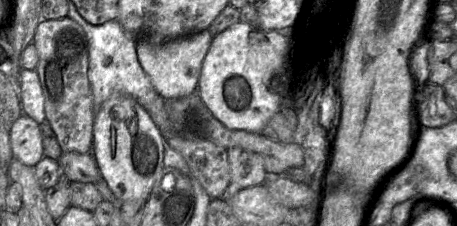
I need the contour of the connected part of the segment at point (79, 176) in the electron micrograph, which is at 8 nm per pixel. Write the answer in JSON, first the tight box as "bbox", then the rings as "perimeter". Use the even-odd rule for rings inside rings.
{"bbox":[58,152,100,184],"perimeter":[[[62,152],[58,162],[68,181],[96,184],[100,178],[100,170],[90,153]]]}

